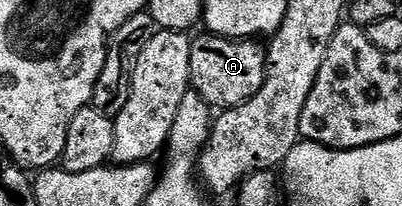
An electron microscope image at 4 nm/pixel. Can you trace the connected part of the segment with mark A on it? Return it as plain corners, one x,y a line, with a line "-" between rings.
207,32
195,35
190,48
191,89
201,94
213,108
237,106
250,100
250,96
262,88
266,73
266,50
260,45
256,40
223,38

